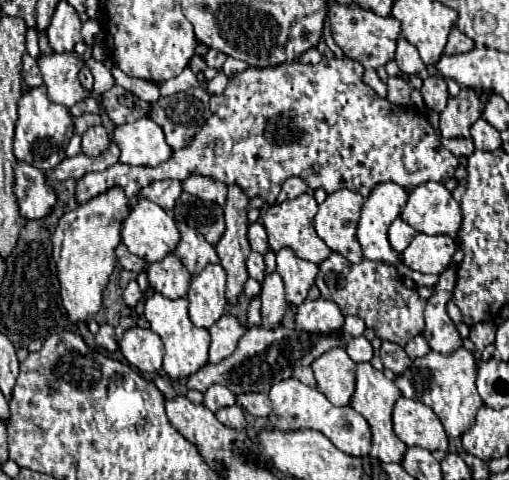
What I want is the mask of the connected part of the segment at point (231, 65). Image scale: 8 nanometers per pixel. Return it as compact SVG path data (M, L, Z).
M226 57L224 67L222 67L222 71L224 71L228 77L232 77L234 73L242 73L242 71L246 71L246 69L250 69L250 65L248 65L248 63L236 61L236 59L232 59L232 57Z

